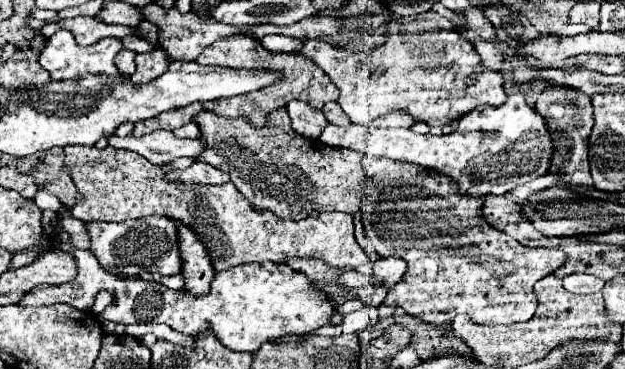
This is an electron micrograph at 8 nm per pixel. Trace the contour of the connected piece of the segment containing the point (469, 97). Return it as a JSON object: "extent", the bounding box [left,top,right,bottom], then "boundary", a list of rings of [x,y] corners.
{"extent":[301,30,507,126],"boundary":[[[439,30],[439,32],[423,32],[423,34],[389,34],[385,48],[363,56],[355,64],[347,64],[349,60],[343,62],[343,52],[321,40],[305,42],[301,54],[311,62],[315,62],[321,70],[325,70],[325,74],[341,90],[339,106],[351,118],[353,124],[361,124],[361,126],[371,124],[373,120],[389,114],[391,110],[405,110],[407,114],[411,114],[413,120],[425,122],[429,126],[445,126],[453,120],[459,120],[461,116],[465,116],[467,112],[475,110],[481,104],[501,106],[507,100],[503,92],[503,76],[495,70],[485,68],[473,44],[455,30]]]}

